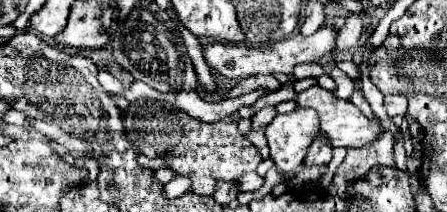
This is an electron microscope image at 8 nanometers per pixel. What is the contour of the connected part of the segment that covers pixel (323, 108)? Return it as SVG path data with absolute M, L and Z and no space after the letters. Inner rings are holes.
M318 84L300 92L298 98L296 98L298 106L302 108L314 108L318 110L318 116L320 116L320 132L328 134L328 138L332 140L332 146L344 146L344 148L362 148L366 144L372 144L376 142L386 130L380 122L380 118L366 118L350 100L338 100L332 96L332 92L320 88Z

